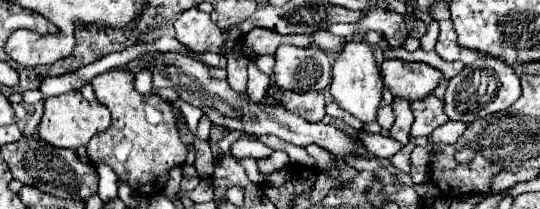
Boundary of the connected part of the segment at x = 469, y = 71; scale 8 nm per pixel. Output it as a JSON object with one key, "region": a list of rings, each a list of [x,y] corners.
{"region":[[[485,57],[485,59],[477,59],[471,65],[465,65],[459,75],[449,79],[449,85],[445,91],[445,111],[449,119],[463,121],[469,125],[477,117],[485,117],[507,109],[519,97],[521,97],[521,83],[515,71],[497,59]]]}

